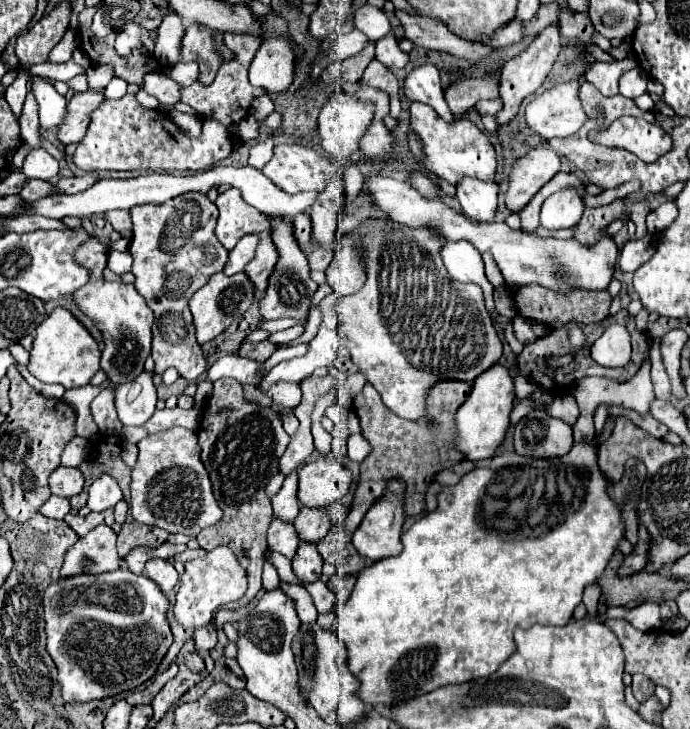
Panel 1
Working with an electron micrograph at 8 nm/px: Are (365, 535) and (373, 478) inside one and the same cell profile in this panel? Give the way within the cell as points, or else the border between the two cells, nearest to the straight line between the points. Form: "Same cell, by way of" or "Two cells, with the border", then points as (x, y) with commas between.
Two cells, with the border (351, 537), (357, 530), (357, 527), (360, 527), (361, 521), (365, 518), (367, 511), (373, 506), (373, 503), (385, 493), (386, 484), (393, 479)

